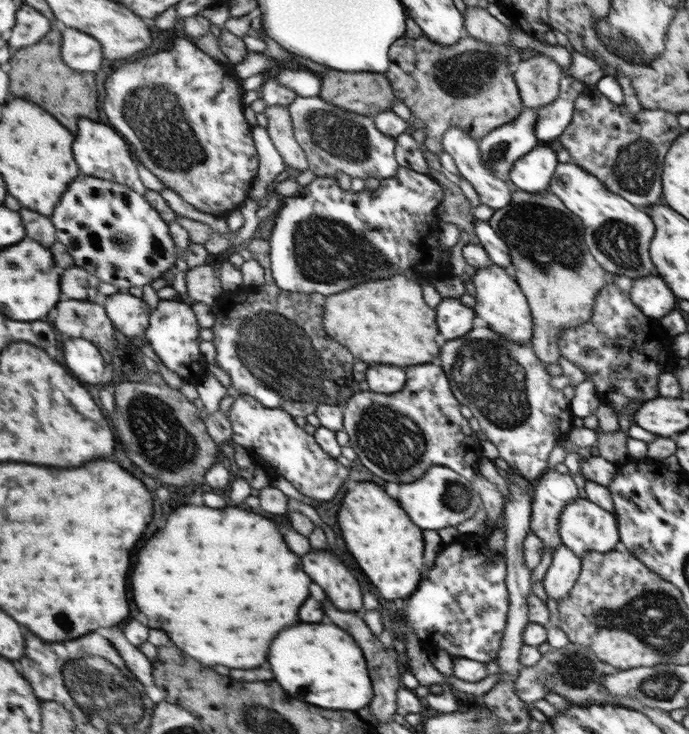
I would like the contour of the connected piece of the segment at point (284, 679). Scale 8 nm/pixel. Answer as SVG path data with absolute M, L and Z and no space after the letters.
M299 624L285 628L275 636L275 640L271 640L267 664L275 674L273 680L281 688L287 688L295 700L307 700L307 704L315 704L319 708L357 711L373 698L359 648L333 624Z

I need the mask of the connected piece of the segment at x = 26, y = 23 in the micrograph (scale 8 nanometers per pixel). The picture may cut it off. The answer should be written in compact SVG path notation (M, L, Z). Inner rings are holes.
M24 3L21 10L17 12L16 24L13 27L11 36L7 39L10 48L14 51L33 46L49 35L51 21L41 12Z

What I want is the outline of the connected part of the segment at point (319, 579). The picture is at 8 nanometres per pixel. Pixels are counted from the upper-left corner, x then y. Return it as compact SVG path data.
M309 552L301 560L303 568L307 568L307 576L323 588L335 608L343 608L345 612L355 612L361 608L359 586L337 558L327 552Z

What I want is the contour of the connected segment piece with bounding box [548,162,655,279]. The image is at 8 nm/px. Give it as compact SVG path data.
M572 162L557 163L548 189L563 205L571 208L575 216L583 220L585 244L587 248L591 248L591 256L608 275L635 279L653 274L655 268L647 256L647 244L653 236L651 218L633 208L629 201L611 192L602 182L597 182L597 179L586 170L581 170L579 165L573 166Z

